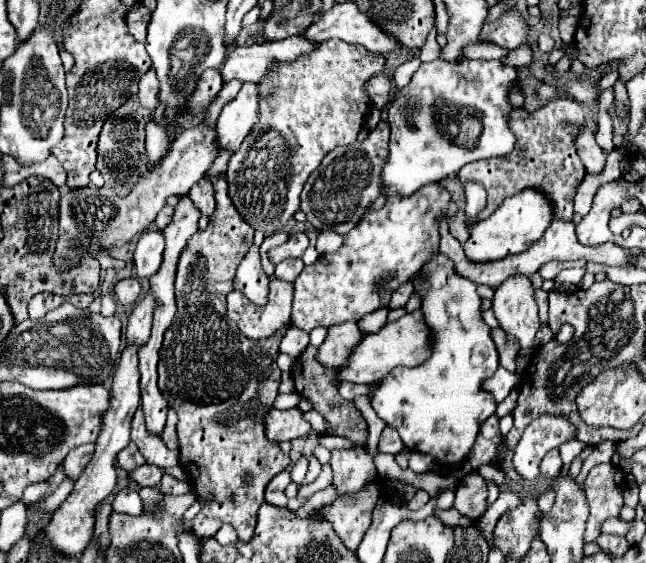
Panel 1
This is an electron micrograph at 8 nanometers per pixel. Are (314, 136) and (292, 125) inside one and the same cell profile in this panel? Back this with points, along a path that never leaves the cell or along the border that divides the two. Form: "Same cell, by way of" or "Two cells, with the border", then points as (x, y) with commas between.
Same cell, by way of (303, 131)

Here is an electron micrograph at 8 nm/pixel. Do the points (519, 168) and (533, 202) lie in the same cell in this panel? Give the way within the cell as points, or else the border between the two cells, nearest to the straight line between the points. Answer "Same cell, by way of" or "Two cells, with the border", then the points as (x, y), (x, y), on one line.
Two cells, with the border (494, 211), (508, 197), (516, 195), (516, 193), (520, 193), (524, 189), (534, 188), (537, 192), (544, 193), (552, 202), (554, 219)

